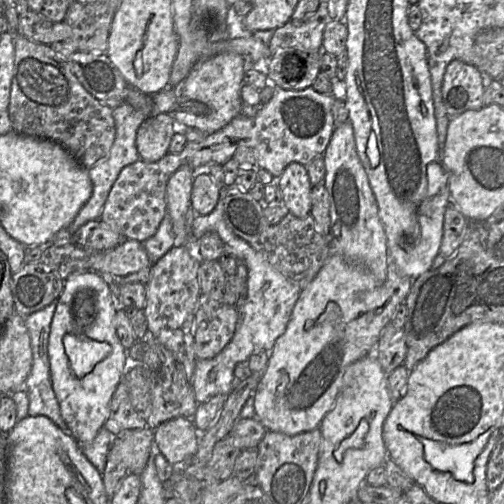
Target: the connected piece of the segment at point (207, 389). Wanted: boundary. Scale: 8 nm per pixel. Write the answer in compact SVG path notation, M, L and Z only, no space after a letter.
M226 185L221 186L215 209L208 215L196 215L192 224L193 244L207 232L214 231L224 244L224 253L243 262L248 269L246 299L243 313L230 342L211 359L197 360L192 378L192 387L198 404L208 401L215 395L227 396L235 386L234 368L238 362L248 361L253 353L271 351L276 340L285 332L301 288L288 281L274 269L261 253L238 237L224 220L223 200Z

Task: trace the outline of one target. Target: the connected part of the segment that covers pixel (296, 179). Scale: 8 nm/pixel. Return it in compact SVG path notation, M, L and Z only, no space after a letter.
M298 162L288 164L276 183L286 210L298 218L307 217L311 209L312 185L306 167Z

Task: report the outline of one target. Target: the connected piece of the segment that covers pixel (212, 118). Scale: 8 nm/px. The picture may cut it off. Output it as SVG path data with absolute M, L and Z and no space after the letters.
M224 52L201 60L194 66L186 79L173 89L177 91L177 99L179 96L202 102L209 107L209 112L199 115L175 110L172 113L174 121L188 127L198 128L209 134L223 128L241 114L240 90L243 86L244 71L245 59L237 53Z

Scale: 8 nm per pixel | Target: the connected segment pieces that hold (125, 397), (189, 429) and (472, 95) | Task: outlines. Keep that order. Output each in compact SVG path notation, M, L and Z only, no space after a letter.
M122 379L112 396L110 413L104 428L113 435L130 429L142 429L146 426L144 420L133 408L126 382Z
M172 418L154 429L154 447L170 464L179 467L196 453L200 434L191 418Z
M453 60L446 67L442 100L450 118L483 107L486 78L474 65Z

